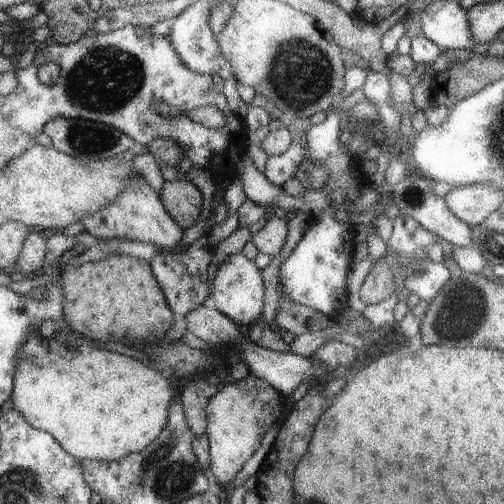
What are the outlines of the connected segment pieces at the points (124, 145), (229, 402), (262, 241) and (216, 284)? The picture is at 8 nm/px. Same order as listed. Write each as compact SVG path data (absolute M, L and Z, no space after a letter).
M57 117L47 121L41 132L47 134L51 139L51 146L62 153L75 157L79 160L101 160L115 155L122 155L135 143L134 140L124 132L112 126L86 121L85 119L74 119L67 117Z
M247 374L239 382L219 385L219 390L205 405L209 472L219 485L227 484L241 470L259 446L259 440L282 411L283 396L264 380Z
M273 213L250 239L259 253L273 258L283 246L285 234L287 234L287 217Z
M240 252L228 256L216 268L211 279L208 295L202 302L210 309L220 312L236 325L253 325L261 316L263 306L263 285L260 270Z

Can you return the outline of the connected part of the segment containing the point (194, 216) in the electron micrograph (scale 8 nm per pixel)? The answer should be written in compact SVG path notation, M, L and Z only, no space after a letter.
M165 181L158 197L165 212L179 228L188 229L198 221L202 196L199 189L189 181Z

